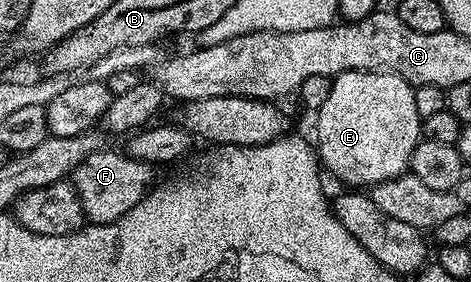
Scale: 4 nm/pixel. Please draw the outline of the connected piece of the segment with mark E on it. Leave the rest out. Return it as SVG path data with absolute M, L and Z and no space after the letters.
M343 72L331 81L329 98L317 110L314 143L322 167L355 190L370 190L375 185L404 175L410 169L411 155L421 139L421 119L414 101L415 88L400 76L388 72Z

